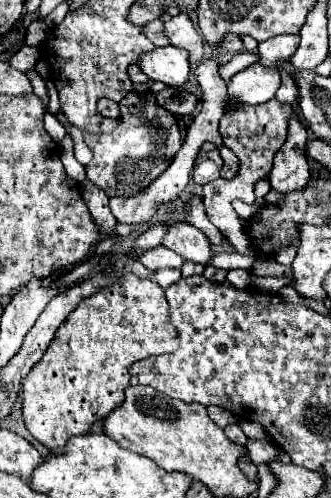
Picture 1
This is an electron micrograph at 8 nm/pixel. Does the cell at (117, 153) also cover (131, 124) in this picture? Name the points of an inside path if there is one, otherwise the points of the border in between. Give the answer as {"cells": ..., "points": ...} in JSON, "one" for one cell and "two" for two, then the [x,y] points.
{"cells":"one","points":[[123,139]]}

